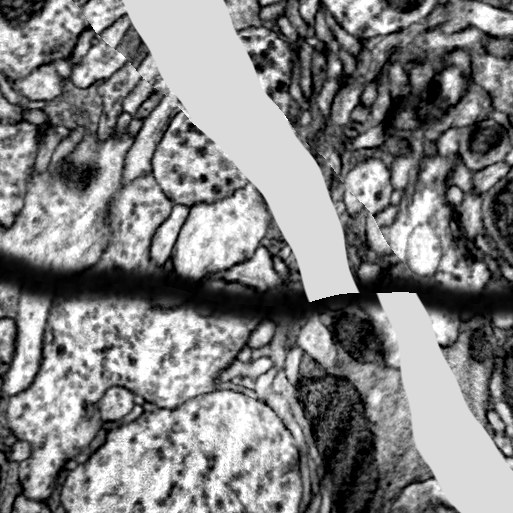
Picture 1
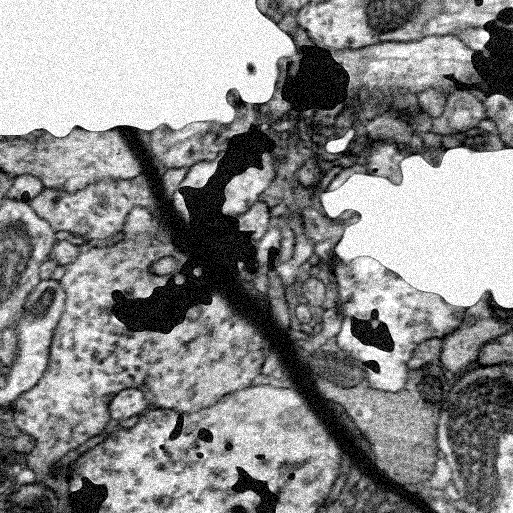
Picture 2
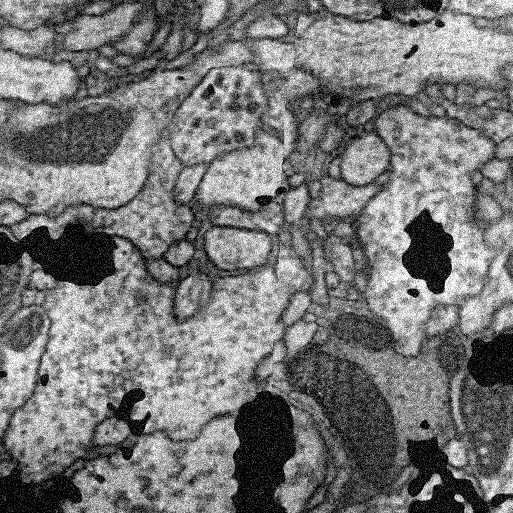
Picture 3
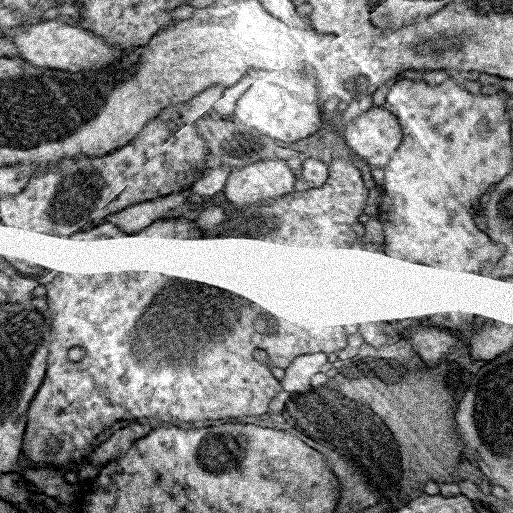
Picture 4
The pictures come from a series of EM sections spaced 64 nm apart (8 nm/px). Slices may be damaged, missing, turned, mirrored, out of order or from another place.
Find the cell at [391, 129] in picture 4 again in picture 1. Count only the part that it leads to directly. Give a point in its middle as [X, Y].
[370, 186]

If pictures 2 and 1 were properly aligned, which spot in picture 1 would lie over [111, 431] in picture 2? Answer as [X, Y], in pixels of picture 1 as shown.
[103, 435]

